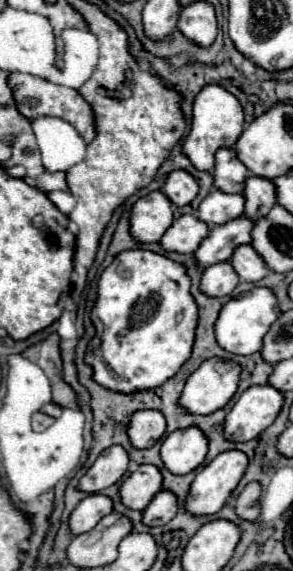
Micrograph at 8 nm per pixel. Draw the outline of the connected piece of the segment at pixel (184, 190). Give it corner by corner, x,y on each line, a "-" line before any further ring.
176,169
168,175
166,185
164,185
162,191
168,195
168,199
174,205
182,207
182,205
188,205
198,195
198,183
188,171

